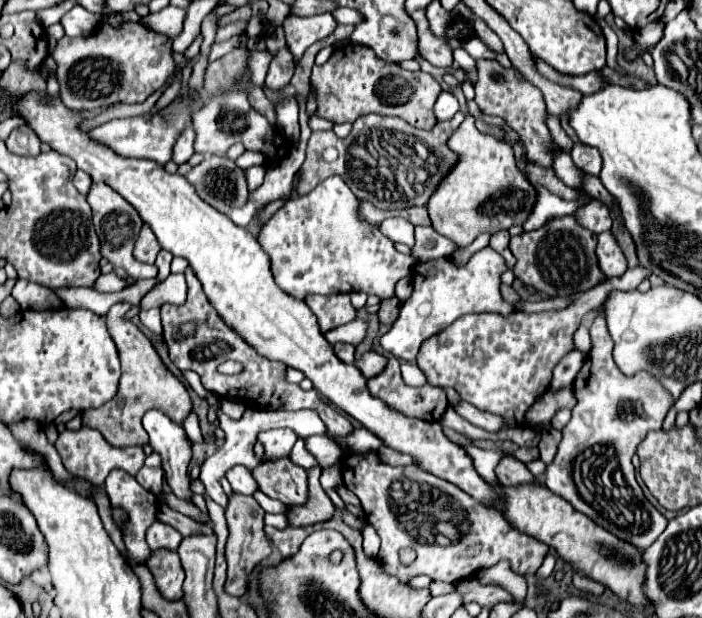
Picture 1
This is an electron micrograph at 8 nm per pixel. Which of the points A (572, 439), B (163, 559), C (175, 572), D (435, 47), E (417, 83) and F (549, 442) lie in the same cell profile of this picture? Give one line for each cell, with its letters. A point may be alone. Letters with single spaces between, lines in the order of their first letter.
A
B C
D
E
F

